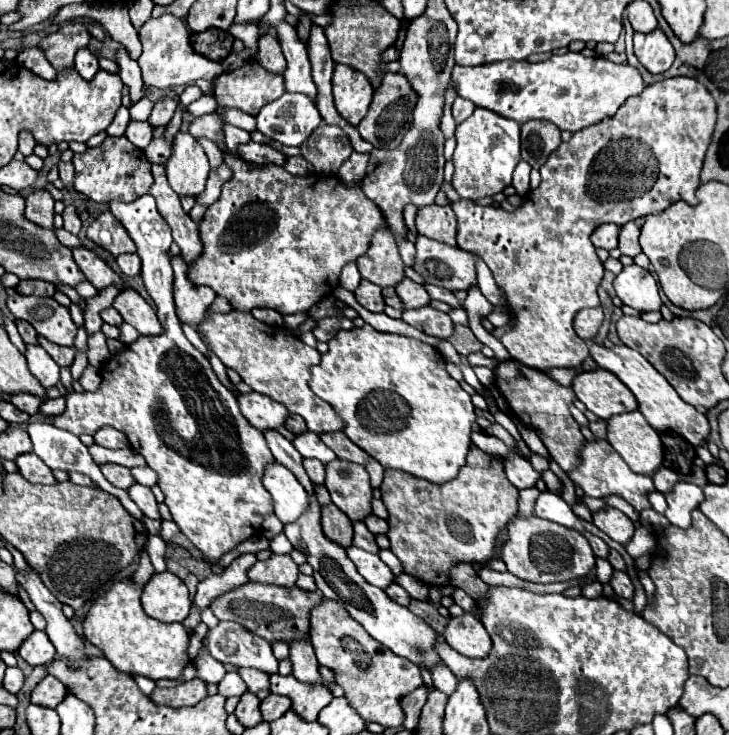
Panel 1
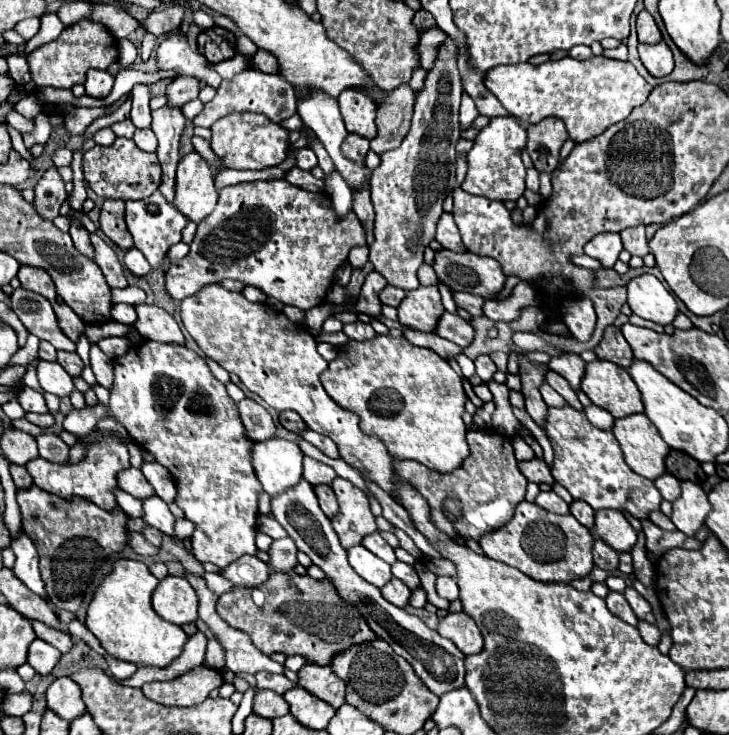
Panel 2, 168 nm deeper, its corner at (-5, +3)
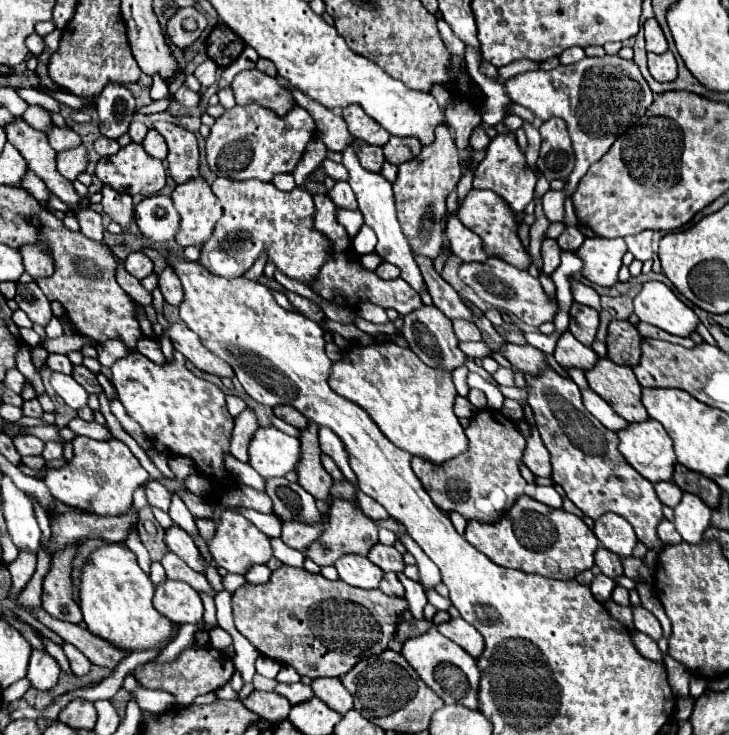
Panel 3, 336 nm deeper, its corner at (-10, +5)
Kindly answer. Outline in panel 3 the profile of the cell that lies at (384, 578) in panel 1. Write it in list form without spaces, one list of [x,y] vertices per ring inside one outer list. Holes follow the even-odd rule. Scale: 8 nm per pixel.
[[[346,555],[340,557],[334,567],[338,569],[338,575],[344,583],[352,587],[362,587],[362,589],[376,589],[378,583],[382,581],[384,571],[378,569],[368,557],[358,557],[358,555]]]

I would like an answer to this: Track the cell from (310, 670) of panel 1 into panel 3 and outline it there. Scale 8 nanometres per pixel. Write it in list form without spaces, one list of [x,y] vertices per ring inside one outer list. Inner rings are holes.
[[[316,677],[312,681],[312,691],[320,701],[340,715],[346,715],[346,711],[352,709],[352,697],[344,689],[340,677]]]

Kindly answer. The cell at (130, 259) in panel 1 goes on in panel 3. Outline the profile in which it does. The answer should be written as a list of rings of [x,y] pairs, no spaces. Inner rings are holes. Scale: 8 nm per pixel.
[[[136,251],[136,253],[130,253],[128,259],[124,261],[124,267],[130,275],[134,275],[136,279],[144,279],[148,275],[152,275],[152,261],[142,253],[142,251]]]

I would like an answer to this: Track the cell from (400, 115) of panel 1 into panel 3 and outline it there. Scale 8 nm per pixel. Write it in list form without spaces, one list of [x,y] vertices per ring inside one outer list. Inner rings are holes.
[[[390,137],[390,141],[382,147],[384,149],[384,157],[386,161],[398,165],[398,163],[404,163],[412,157],[416,157],[420,153],[420,147],[418,145],[418,139],[416,137]]]

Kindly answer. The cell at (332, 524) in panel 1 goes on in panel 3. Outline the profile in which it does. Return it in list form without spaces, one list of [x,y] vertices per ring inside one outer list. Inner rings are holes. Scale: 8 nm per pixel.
[[[310,423],[304,431],[300,431],[300,443],[302,443],[302,459],[298,463],[298,483],[314,495],[318,501],[330,499],[330,489],[334,485],[332,477],[322,469],[320,463],[320,445],[318,445],[318,425]]]

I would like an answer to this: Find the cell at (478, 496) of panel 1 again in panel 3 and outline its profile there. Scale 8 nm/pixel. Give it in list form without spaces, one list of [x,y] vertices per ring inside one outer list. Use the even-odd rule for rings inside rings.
[[[480,409],[472,417],[470,427],[466,427],[466,437],[470,441],[466,453],[446,461],[444,465],[434,465],[422,457],[412,457],[412,469],[436,507],[442,511],[458,511],[466,521],[500,521],[500,517],[510,511],[516,497],[522,495],[528,485],[518,469],[526,439],[520,435],[514,421],[496,409]]]

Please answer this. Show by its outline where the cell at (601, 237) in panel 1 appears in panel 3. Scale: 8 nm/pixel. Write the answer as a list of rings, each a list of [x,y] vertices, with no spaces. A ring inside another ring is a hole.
[[[584,239],[578,255],[584,261],[582,275],[596,285],[610,287],[618,281],[618,271],[622,267],[622,255],[626,253],[624,239]]]

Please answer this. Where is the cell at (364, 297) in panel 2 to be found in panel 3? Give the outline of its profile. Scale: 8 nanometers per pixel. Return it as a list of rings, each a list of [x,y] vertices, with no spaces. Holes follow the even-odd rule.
[[[380,263],[374,273],[380,279],[396,279],[396,277],[400,277],[400,269],[396,265],[392,265],[392,263]]]

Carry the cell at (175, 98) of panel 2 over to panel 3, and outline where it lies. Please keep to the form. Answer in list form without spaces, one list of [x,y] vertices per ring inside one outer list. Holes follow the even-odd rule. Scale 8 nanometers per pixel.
[[[206,59],[196,71],[194,71],[194,77],[200,81],[202,89],[208,89],[214,81],[216,81],[216,63],[212,59]]]

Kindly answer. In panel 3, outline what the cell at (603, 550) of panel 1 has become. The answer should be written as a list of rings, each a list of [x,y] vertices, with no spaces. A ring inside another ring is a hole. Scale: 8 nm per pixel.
[[[600,547],[596,551],[596,567],[600,569],[600,573],[604,573],[610,579],[616,579],[618,575],[622,575],[622,563],[620,557],[612,551],[608,551],[606,547]]]

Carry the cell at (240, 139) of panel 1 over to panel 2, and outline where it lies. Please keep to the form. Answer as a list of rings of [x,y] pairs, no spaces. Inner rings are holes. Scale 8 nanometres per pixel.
[[[231,113],[221,117],[211,127],[211,149],[223,159],[225,169],[267,169],[285,161],[287,149],[291,147],[289,131],[279,123],[269,121],[261,113]]]

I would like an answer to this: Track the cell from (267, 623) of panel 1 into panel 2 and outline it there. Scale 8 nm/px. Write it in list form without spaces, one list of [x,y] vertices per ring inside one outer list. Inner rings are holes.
[[[275,571],[265,583],[259,585],[259,591],[265,595],[263,605],[253,603],[253,589],[233,587],[233,591],[219,597],[217,613],[225,623],[229,623],[229,627],[247,633],[251,643],[265,655],[301,655],[307,663],[329,665],[335,655],[345,653],[349,647],[377,639],[365,623],[365,617],[339,597],[329,579],[317,581],[309,575],[297,575],[295,571]]]

